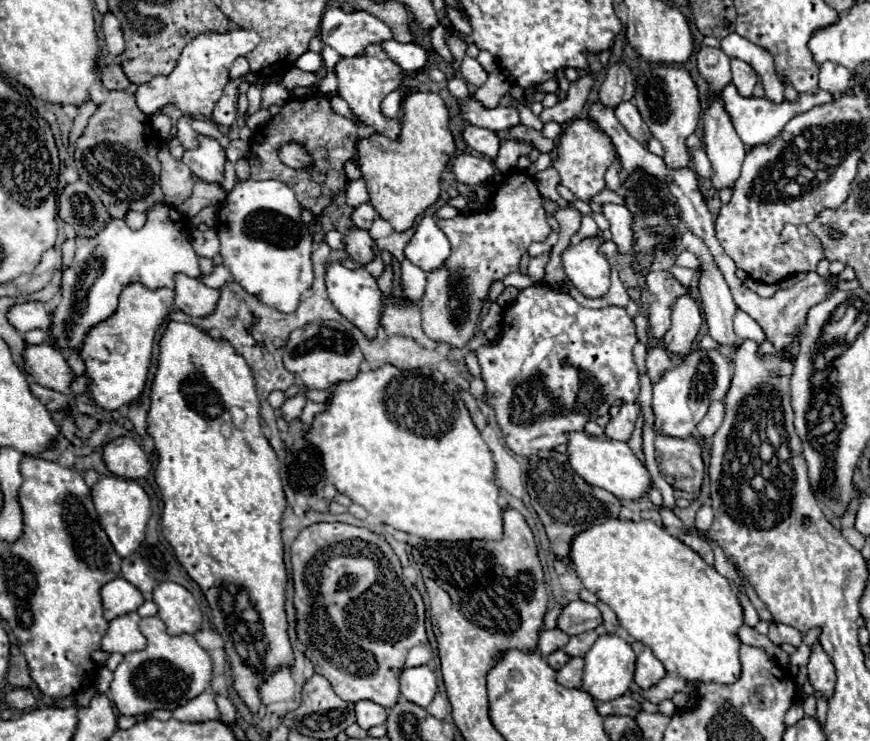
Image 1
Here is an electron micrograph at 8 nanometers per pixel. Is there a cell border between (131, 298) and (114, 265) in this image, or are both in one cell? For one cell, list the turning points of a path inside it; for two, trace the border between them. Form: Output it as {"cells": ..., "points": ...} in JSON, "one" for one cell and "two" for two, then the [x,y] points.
{"cells":"two","points":[[89,333],[92,327],[103,323],[114,315],[119,305],[121,292],[128,285],[141,283],[146,289],[151,290],[173,288]]}

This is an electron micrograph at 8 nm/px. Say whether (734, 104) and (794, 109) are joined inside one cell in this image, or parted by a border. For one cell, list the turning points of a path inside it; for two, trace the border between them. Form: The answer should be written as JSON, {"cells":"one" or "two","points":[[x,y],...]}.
{"cells":"one","points":[[753,118]]}

